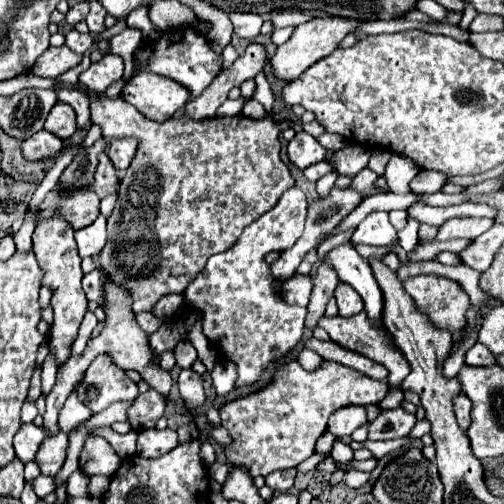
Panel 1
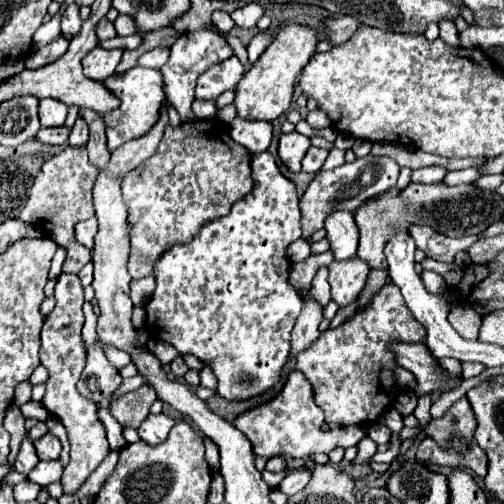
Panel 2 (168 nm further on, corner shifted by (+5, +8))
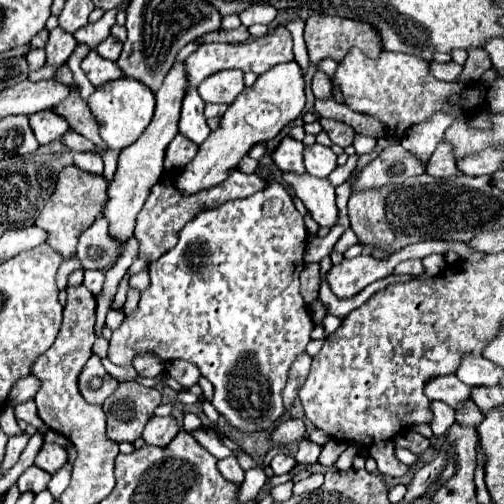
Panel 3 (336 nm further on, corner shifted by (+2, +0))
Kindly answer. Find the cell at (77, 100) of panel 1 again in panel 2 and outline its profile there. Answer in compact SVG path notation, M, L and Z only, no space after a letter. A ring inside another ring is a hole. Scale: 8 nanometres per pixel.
M76 120L74 128L72 128L72 134L70 134L70 140L68 140L70 146L86 146L88 144L88 126L84 124L84 120Z

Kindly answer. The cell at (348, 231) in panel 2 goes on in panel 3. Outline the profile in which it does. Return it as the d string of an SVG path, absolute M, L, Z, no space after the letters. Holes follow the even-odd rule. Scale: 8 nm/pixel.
M283 174L283 178L295 188L297 198L301 198L319 226L333 228L337 224L339 208L335 202L335 188L327 178L313 178L309 174Z

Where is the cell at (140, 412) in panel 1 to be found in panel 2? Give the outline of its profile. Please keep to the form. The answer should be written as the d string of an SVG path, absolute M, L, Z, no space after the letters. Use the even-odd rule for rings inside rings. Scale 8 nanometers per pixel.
M144 384L134 392L126 392L108 404L110 414L124 426L124 428L138 428L146 416L150 414L150 406L156 400L156 392L152 386Z

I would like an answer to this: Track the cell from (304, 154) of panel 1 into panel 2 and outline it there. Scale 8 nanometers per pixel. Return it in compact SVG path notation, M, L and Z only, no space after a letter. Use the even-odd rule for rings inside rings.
M300 132L282 134L280 146L278 146L278 156L290 172L300 172L302 170L300 162L302 162L308 148L310 148L310 138L308 136L304 136Z

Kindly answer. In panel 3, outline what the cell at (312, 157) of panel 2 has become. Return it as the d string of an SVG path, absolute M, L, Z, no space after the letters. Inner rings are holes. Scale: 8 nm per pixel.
M313 144L307 146L303 152L303 160L305 160L305 168L311 176L315 178L325 178L329 176L335 166L337 166L337 156L331 148L321 146L321 144Z

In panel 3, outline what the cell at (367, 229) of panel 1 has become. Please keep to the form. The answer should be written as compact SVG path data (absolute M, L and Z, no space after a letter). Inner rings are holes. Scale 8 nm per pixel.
M465 352L459 362L457 378L467 386L493 386L503 378L503 368L483 356L471 356Z

